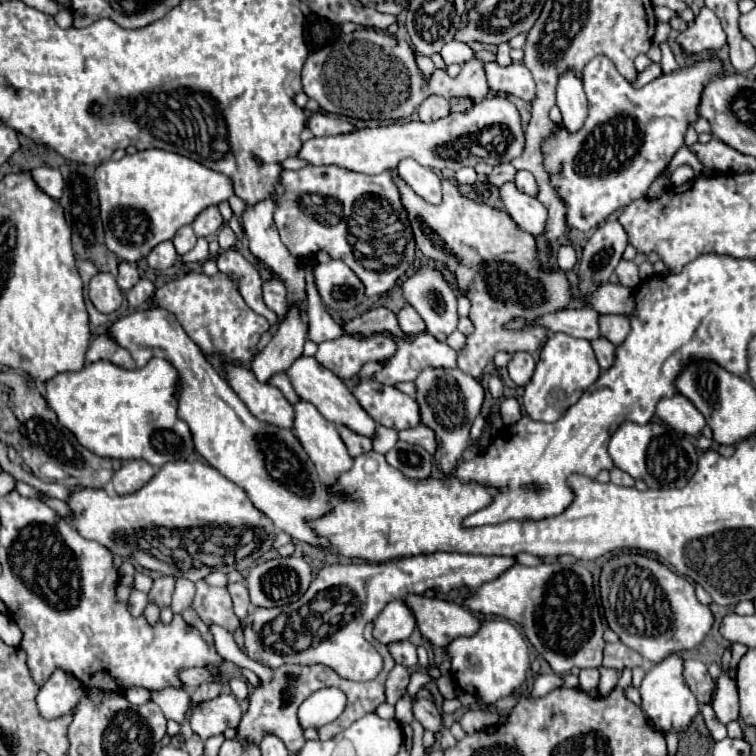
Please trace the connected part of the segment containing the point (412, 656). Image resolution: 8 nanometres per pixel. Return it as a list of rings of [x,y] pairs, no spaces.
[[[409,640],[391,642],[391,644],[387,644],[387,648],[389,648],[389,652],[391,652],[391,656],[393,656],[393,660],[397,664],[403,664],[407,668],[417,664],[417,650],[415,650],[415,646]]]

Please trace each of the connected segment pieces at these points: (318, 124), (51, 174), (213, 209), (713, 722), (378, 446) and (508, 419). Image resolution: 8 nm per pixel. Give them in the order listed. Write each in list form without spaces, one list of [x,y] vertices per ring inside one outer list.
[[[325,112],[311,114],[309,128],[315,136],[337,136],[337,134],[349,134],[349,132],[357,130],[357,126],[352,124],[348,117],[333,116],[333,114],[325,114]]]
[[[41,166],[31,170],[31,176],[35,178],[35,182],[39,184],[39,188],[43,192],[47,192],[51,198],[59,200],[63,196],[63,176],[59,172],[59,168],[49,168],[49,166]]]
[[[209,206],[209,208],[205,208],[205,210],[195,218],[195,222],[193,222],[191,226],[193,226],[193,230],[195,230],[197,236],[209,238],[209,236],[217,234],[217,230],[221,228],[221,224],[223,224],[223,216],[221,216],[219,208],[217,208],[217,206]]]
[[[701,704],[701,706],[699,706],[699,710],[701,710],[703,718],[705,718],[705,726],[707,726],[707,730],[709,730],[709,734],[711,734],[711,738],[713,738],[713,742],[723,740],[723,738],[727,736],[727,728],[725,728],[725,724],[721,724],[721,722],[717,720],[717,716],[715,716],[715,712],[713,712],[711,704]]]
[[[379,426],[377,428],[377,438],[373,442],[373,450],[375,452],[381,452],[381,454],[387,454],[395,444],[397,444],[397,430],[393,428],[385,428],[385,426]]]
[[[505,398],[501,402],[499,414],[501,414],[505,426],[513,426],[513,422],[517,422],[521,418],[521,406],[519,406],[519,402],[515,398]]]

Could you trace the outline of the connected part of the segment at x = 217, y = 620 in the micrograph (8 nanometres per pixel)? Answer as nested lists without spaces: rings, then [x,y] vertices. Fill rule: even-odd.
[[[197,580],[195,588],[197,592],[195,592],[193,608],[197,610],[199,618],[205,624],[219,624],[229,632],[235,632],[241,626],[239,618],[233,612],[233,604],[227,588],[209,586],[205,580]]]

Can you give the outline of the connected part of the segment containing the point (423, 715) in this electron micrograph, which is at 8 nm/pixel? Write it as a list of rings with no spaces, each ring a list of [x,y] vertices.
[[[417,700],[413,704],[413,712],[415,712],[415,718],[423,724],[425,730],[431,730],[431,732],[441,732],[443,730],[443,720],[441,720],[441,714],[437,710],[437,706],[429,700]]]

